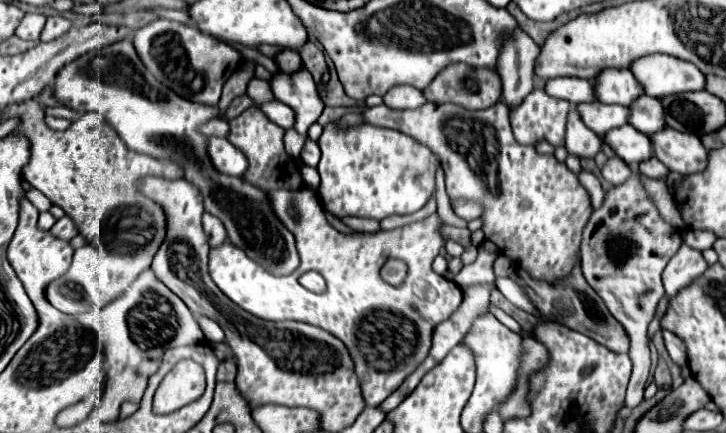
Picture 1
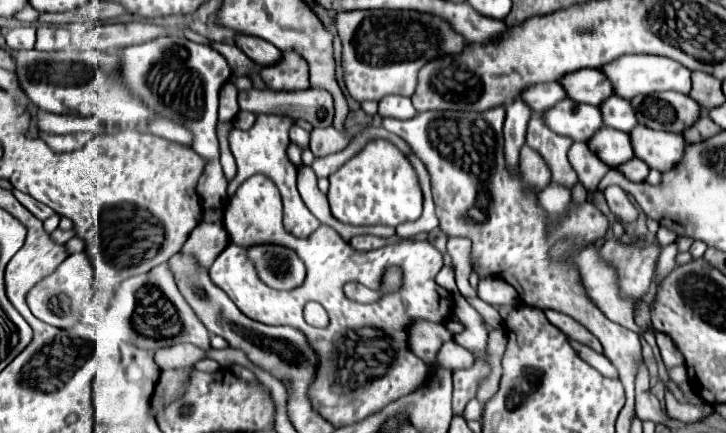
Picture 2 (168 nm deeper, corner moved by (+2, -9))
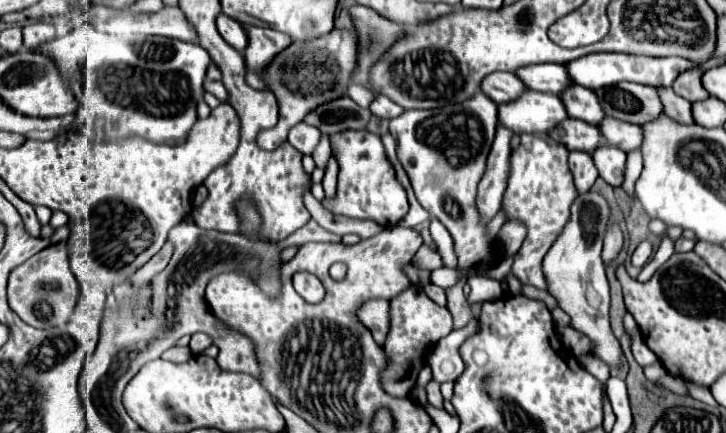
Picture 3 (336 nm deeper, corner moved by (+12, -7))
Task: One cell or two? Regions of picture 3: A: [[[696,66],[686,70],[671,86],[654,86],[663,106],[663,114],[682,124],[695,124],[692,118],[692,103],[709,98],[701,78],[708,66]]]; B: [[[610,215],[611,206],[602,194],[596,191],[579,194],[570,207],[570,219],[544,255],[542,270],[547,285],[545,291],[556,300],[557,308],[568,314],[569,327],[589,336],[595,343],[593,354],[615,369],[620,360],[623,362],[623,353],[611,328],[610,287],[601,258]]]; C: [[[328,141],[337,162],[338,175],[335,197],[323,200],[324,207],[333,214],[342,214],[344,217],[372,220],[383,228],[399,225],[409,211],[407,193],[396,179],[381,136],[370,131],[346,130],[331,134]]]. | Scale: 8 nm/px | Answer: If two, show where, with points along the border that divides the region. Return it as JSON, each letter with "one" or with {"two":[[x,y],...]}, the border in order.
{"A":{"two":[[670,86],[676,93],[691,103]]},"B":"one","C":"one"}

